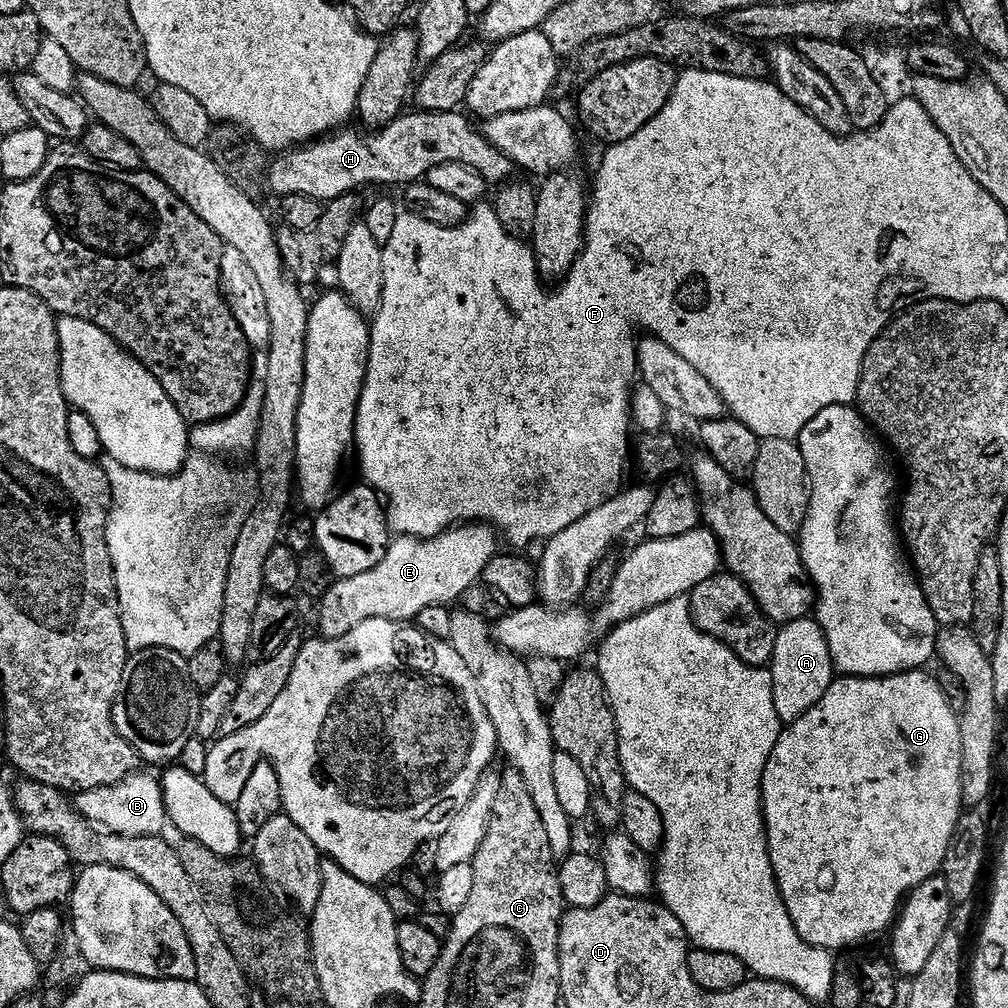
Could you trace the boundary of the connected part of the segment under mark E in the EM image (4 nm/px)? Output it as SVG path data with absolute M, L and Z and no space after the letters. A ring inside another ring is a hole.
M465 522L455 528L448 529L440 536L431 536L428 540L420 540L417 536L396 536L386 550L386 558L374 566L374 570L366 570L366 574L358 574L354 578L337 579L330 586L325 596L319 597L320 632L326 640L342 638L342 634L350 634L354 626L362 626L362 622L382 618L397 622L412 622L426 610L426 606L452 606L460 596L471 587L481 583L486 566L498 554L496 548L495 527L483 522Z

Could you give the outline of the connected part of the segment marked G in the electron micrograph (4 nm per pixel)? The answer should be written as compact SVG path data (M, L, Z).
M917 670L899 672L896 676L841 675L833 679L830 690L822 694L820 701L810 710L806 710L802 718L781 731L778 746L774 746L774 754L770 754L766 762L762 778L762 798L770 862L774 866L786 910L790 910L794 930L798 930L800 937L810 946L837 950L836 948L848 948L867 936L878 935L884 927L887 929L897 919L898 909L908 893L937 875L944 867L946 850L965 807L962 798L962 734L958 713L950 706L935 675L927 676L926 673L927 671Z

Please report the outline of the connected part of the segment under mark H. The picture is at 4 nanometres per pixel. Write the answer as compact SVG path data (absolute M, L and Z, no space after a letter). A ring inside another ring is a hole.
M412 110L379 131L333 131L307 146L279 153L266 172L266 184L268 182L280 198L305 196L331 202L359 193L359 188L367 184L415 184L423 181L434 166L442 166L442 162L462 162L466 166L474 166L474 170L478 170L478 174L482 174L482 178L492 186L511 181L514 176L512 160L498 146L491 144L483 131L477 125L475 128L464 114L460 110Z

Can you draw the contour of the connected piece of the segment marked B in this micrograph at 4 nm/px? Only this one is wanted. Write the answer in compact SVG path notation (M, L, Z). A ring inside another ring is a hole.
M127 776L109 788L95 788L79 793L74 807L97 828L111 832L114 836L158 836L169 827L169 818L163 802L161 781L155 776Z

